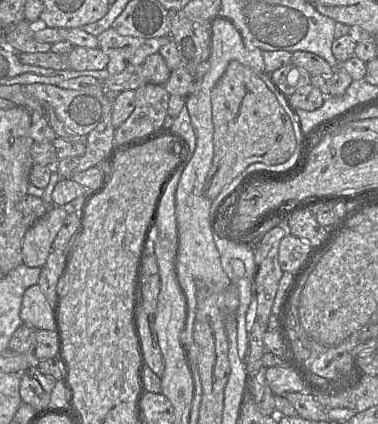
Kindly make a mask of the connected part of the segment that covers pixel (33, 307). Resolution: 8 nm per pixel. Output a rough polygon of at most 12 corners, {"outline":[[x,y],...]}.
{"outline":[[39,284],[25,291],[20,317],[53,330],[52,306]]}

